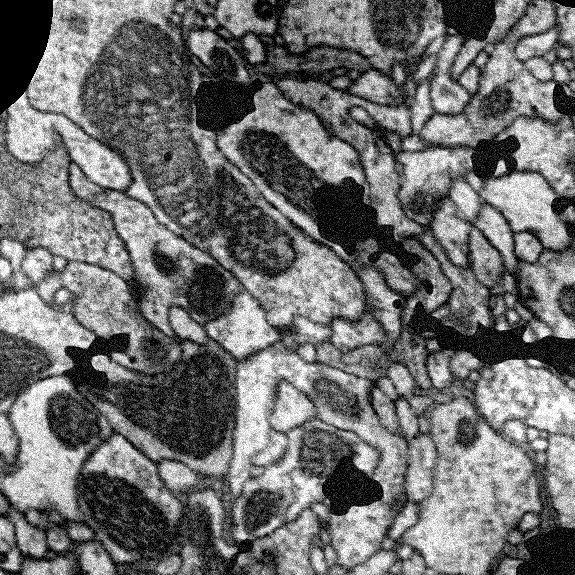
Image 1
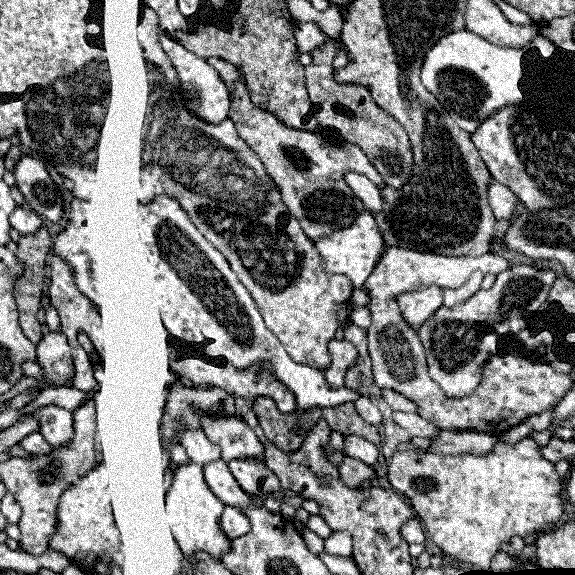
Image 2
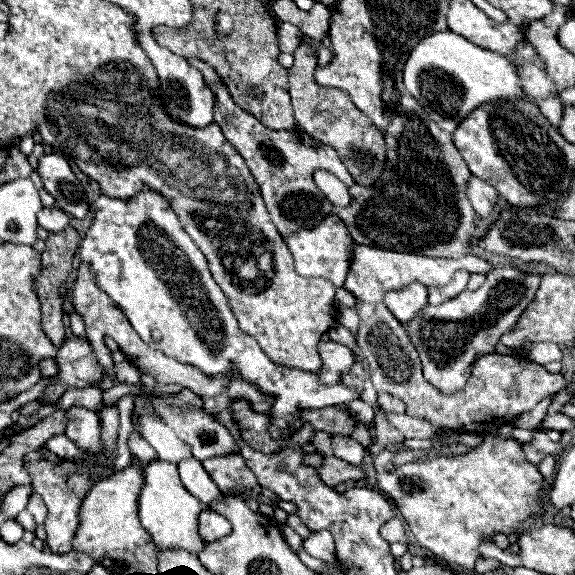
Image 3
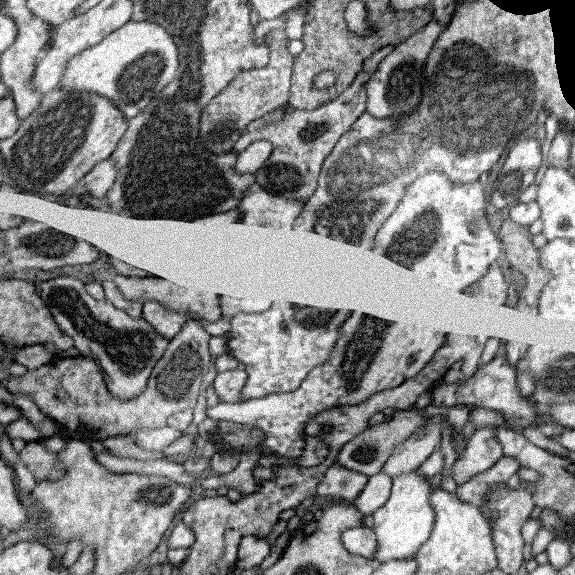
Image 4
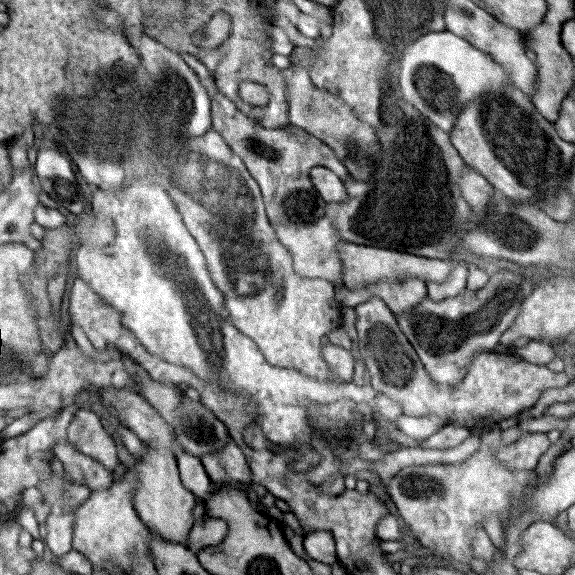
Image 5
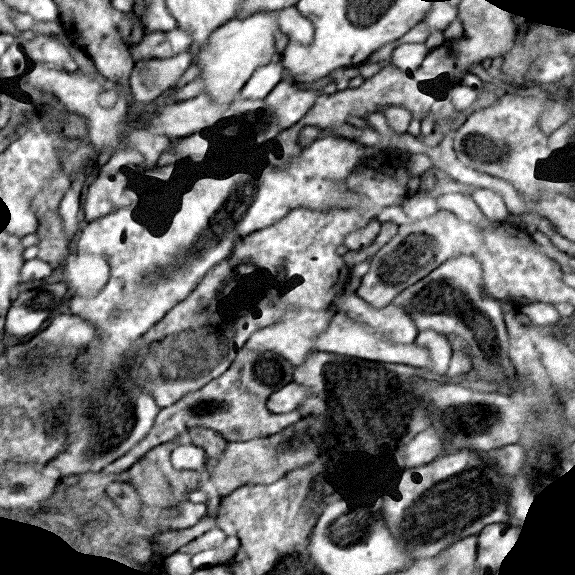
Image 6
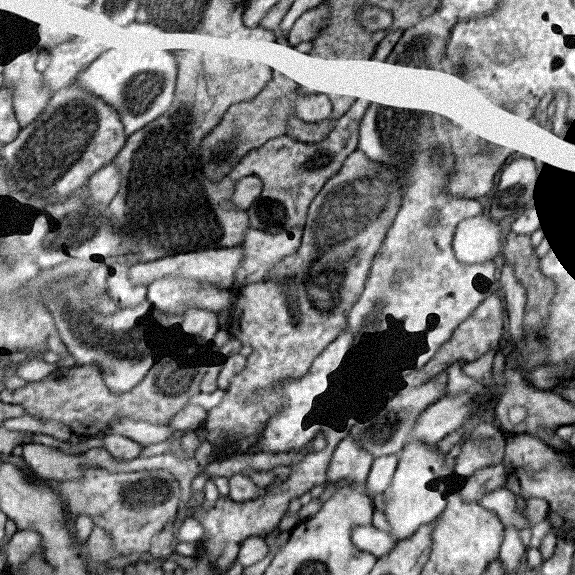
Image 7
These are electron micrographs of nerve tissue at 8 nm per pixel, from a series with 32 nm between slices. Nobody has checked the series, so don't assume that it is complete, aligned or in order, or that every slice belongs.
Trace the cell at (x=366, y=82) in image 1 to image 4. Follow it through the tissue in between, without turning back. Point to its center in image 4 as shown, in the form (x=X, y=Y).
(x=493, y=386)

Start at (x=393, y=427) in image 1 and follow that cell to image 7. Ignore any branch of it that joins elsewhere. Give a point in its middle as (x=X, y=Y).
(x=191, y=418)

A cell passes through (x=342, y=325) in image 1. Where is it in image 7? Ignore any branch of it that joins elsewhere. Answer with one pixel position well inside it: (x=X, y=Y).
(x=234, y=363)

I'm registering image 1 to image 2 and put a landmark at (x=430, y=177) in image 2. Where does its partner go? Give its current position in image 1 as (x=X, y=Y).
(x=162, y=390)

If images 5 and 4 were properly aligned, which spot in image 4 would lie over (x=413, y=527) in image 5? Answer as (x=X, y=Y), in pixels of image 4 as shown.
(x=158, y=536)

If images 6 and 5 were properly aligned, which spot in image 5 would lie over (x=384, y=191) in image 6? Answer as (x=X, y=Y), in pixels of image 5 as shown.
(x=345, y=412)

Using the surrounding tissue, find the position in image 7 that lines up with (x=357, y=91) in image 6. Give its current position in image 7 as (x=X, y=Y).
(x=288, y=499)

